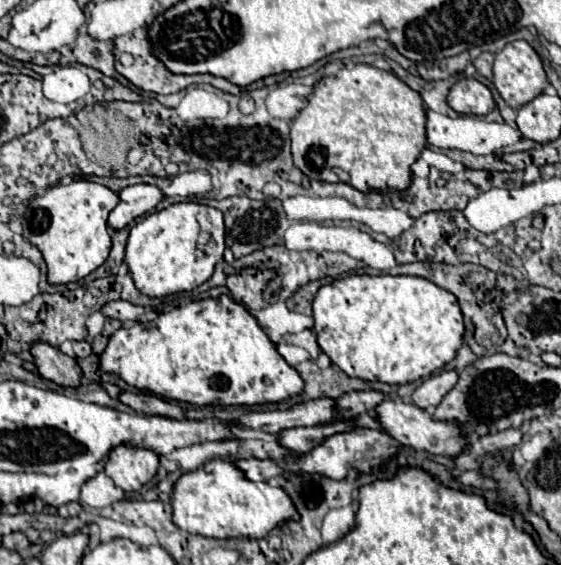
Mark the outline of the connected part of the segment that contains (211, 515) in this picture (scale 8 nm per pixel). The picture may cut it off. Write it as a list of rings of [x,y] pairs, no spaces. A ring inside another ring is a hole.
[[[213,458],[205,462],[199,470],[183,474],[173,488],[173,522],[189,534],[199,534],[205,538],[265,538],[275,526],[289,520],[299,520],[299,512],[291,496],[267,482],[251,482],[245,478],[243,470],[237,468],[233,460]]]

